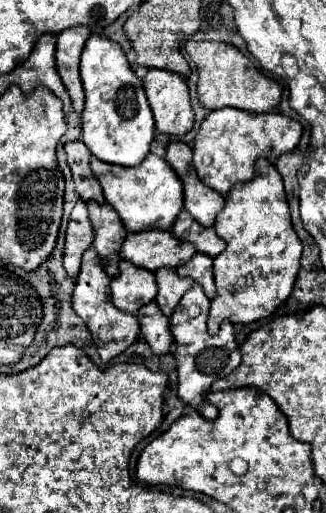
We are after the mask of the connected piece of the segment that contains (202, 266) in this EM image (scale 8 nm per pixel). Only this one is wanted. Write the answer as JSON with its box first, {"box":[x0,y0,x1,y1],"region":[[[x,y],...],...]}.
{"box":[177,252,217,300],"region":[[[195,252],[191,260],[187,260],[185,264],[177,268],[177,274],[193,278],[197,284],[203,286],[209,300],[215,298],[217,292],[215,292],[215,282],[213,282],[213,258],[211,256],[203,252]]]}

